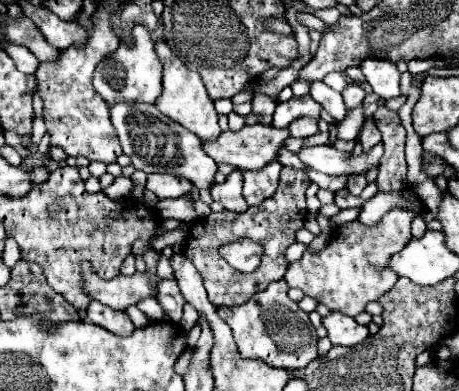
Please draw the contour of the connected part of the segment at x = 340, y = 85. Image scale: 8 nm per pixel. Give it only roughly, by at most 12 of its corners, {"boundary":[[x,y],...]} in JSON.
{"boundary":[[332,72],[324,78],[330,88],[342,92],[346,88],[346,76]]}

